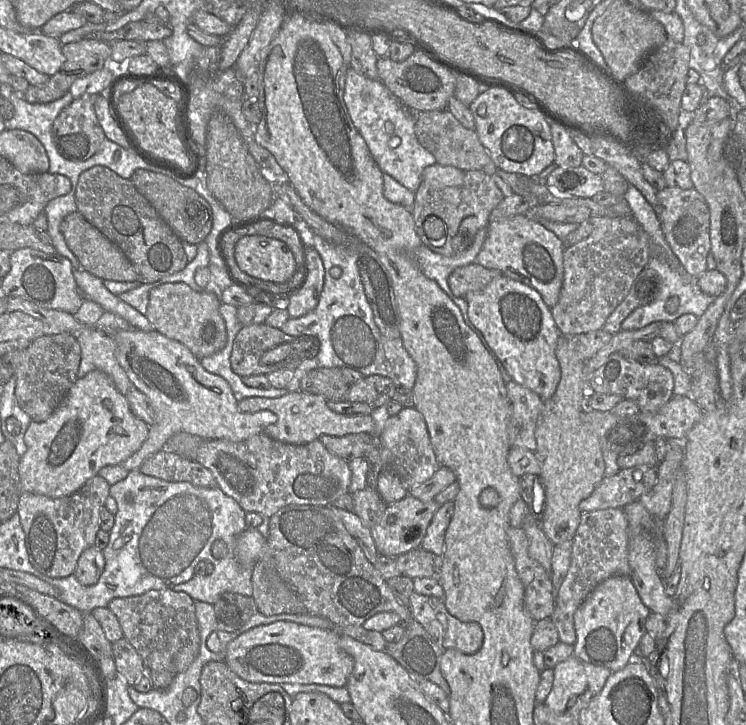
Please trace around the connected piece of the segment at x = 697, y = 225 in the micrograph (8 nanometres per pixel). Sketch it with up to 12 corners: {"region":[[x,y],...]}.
{"region":[[694,188],[656,193],[661,229],[685,271],[707,271],[710,212]]}

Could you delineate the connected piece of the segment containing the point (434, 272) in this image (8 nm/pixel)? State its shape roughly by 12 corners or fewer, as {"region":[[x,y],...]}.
{"region":[[481,229],[464,252],[447,257],[420,246],[414,259],[459,307],[464,321],[468,305],[449,288],[456,269],[474,263],[487,236]]}

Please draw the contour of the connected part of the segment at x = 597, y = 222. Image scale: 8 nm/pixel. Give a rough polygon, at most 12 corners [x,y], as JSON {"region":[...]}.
{"region":[[591,216],[564,249],[551,308],[563,336],[597,331],[651,258],[632,216]]}

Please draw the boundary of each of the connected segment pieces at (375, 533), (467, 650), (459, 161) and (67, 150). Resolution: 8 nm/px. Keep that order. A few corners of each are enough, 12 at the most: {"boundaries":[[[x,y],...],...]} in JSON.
{"boundaries":[[[411,495],[370,528],[380,555],[421,546],[440,505]],[[413,592],[412,617],[443,650],[474,654],[483,631],[442,599]],[[447,109],[416,113],[419,143],[443,166],[492,176],[476,131]],[[96,96],[74,99],[53,122],[56,148],[89,159],[106,138]]]}

